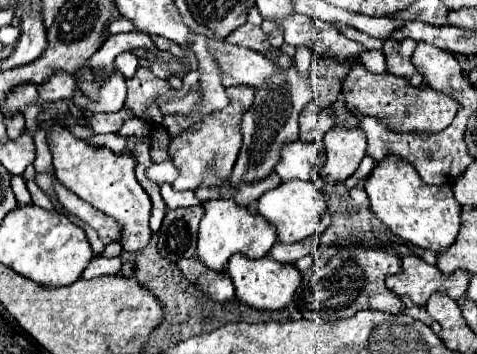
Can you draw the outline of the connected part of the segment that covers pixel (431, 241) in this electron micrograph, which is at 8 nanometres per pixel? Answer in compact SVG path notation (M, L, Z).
M389 154L375 164L365 182L365 190L369 194L371 210L375 212L375 216L405 242L435 252L441 252L455 242L459 232L461 206L453 198L451 186L425 184L409 162L399 160L399 156L395 154Z

